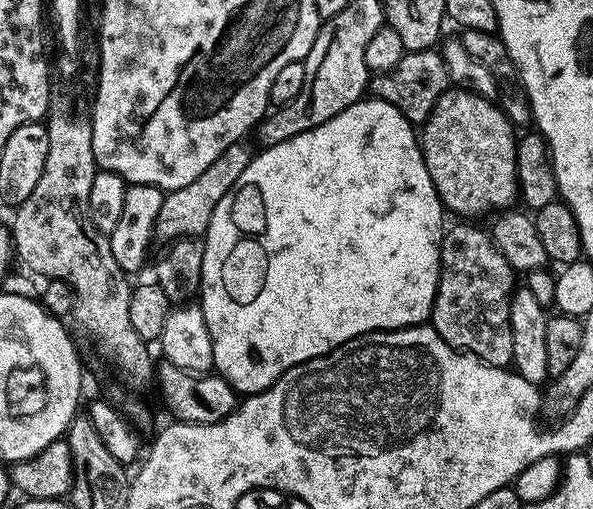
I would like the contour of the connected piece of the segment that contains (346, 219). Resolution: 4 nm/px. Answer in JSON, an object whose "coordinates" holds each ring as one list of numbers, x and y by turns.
{"coordinates":[[366,96,322,126,299,132,299,136,291,136,291,140,264,147,260,152,262,154,258,158,257,155,250,157,247,168,243,168,243,176,239,176,231,192,219,200,211,216,211,224,203,235,205,251,199,305,211,332,213,370,227,379,241,396,266,390,272,382,279,380,283,372,287,372,287,368,295,368,307,360,323,356,361,334,428,323,441,275,441,197,437,195,435,184,427,172,425,157,421,155,418,131,414,123,409,122,407,116,399,112,399,108,395,108,395,104,387,104,382,98]]}

